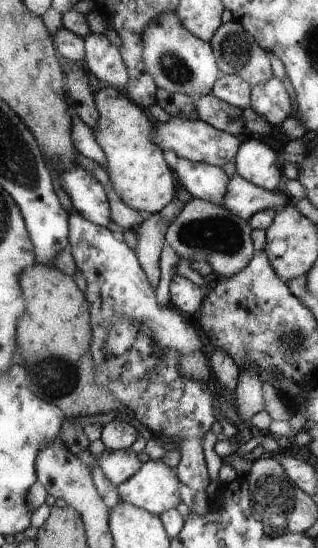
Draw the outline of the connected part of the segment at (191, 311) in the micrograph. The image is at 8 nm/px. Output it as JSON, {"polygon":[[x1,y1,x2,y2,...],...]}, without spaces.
{"polygon":[[175,275,170,282,171,304,173,308,189,318,197,316,207,289,195,285,187,278]]}

